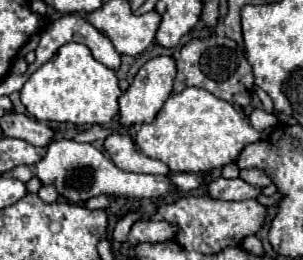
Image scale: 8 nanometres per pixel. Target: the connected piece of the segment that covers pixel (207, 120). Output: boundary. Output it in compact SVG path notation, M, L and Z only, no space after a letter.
M186 87L182 93L170 95L158 117L142 125L136 133L140 151L150 159L164 161L174 173L206 173L220 169L234 163L246 145L260 139L262 135L238 109L198 87Z

